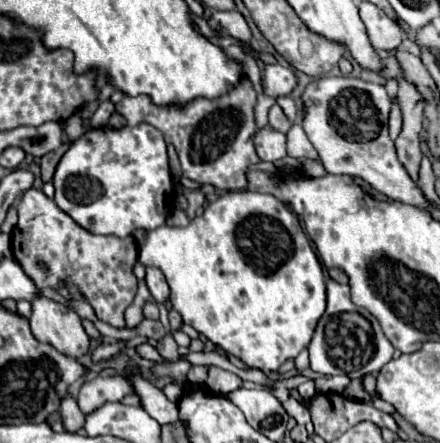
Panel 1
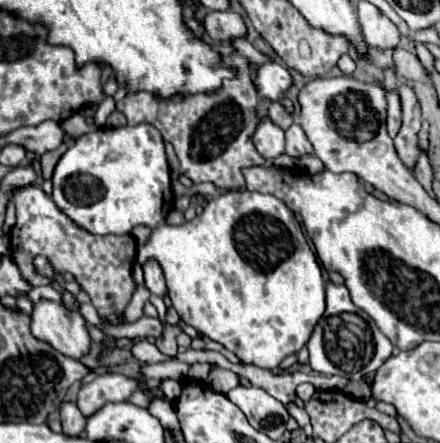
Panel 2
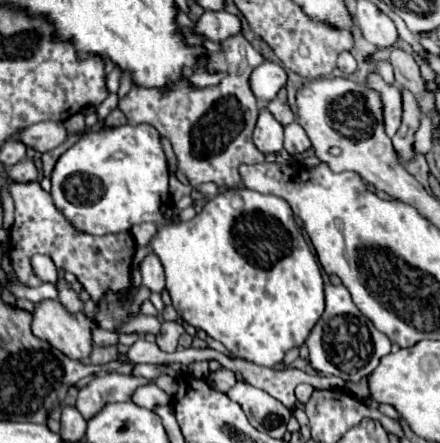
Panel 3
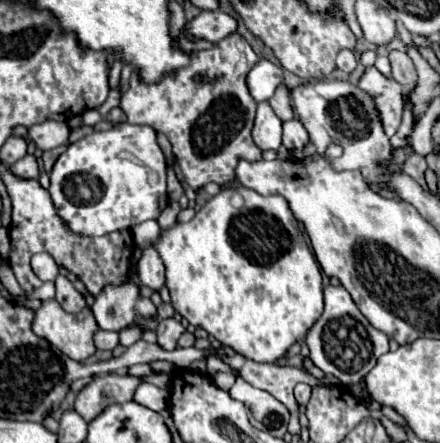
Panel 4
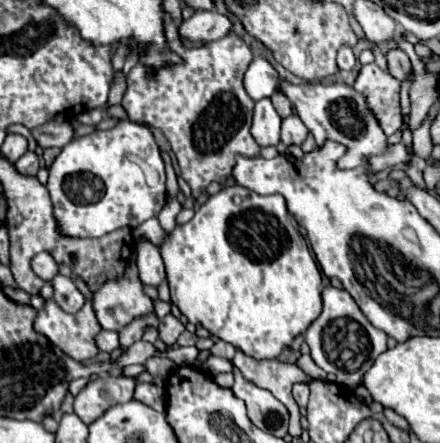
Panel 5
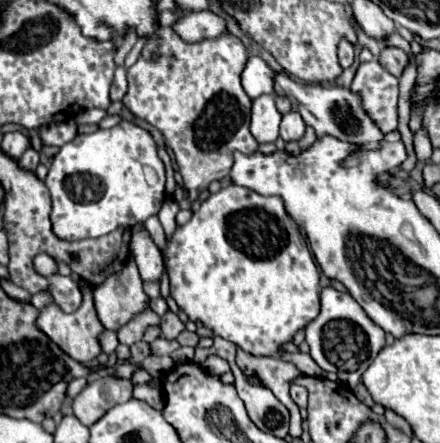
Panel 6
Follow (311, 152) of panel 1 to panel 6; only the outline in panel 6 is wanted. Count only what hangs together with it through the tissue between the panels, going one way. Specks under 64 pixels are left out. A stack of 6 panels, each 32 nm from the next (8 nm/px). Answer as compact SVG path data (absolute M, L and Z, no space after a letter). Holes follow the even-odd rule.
M290 110L288 114L282 116L282 122L280 122L280 136L290 142L290 140L300 140L304 136L304 130L306 130L306 124L302 120L302 116L296 112L296 110Z

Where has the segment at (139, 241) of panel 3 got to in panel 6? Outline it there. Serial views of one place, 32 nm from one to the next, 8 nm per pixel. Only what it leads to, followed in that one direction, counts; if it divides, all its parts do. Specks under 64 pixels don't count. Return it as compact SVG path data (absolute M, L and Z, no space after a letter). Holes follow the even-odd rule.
M152 216L148 218L143 224L146 230L148 230L148 233L150 234L154 243L161 251L163 251L165 249L167 240L158 217Z

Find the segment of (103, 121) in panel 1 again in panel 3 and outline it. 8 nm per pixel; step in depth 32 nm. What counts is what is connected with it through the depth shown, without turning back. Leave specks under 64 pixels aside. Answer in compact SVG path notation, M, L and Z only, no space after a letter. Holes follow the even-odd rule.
M112 92L112 94L108 94L108 98L96 108L96 112L98 112L98 116L100 116L100 120L104 120L114 108L118 106L118 96Z

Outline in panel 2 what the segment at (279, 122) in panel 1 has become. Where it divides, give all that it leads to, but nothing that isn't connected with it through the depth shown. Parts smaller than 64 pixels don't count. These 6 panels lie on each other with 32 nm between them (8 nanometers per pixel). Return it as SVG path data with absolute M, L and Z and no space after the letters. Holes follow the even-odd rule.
M276 100L276 102L272 102L270 104L270 108L268 108L268 114L270 114L270 118L282 128L282 130L286 130L292 122L294 122L294 118L288 114L288 110L280 104L280 100Z

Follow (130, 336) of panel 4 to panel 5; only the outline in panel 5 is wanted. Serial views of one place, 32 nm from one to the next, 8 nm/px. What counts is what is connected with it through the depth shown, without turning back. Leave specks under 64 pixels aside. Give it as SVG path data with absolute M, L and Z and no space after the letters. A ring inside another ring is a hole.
M154 312L134 318L128 326L124 326L124 328L118 332L118 334L120 334L120 344L122 344L122 346L132 346L134 342L142 340L142 334L144 334L144 330L146 330L148 326L158 326L158 322L160 322L160 320L158 320L158 316L156 316Z

